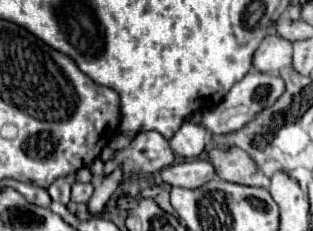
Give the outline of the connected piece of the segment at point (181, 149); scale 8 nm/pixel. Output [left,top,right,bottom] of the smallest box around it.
[171,122,205,159]

